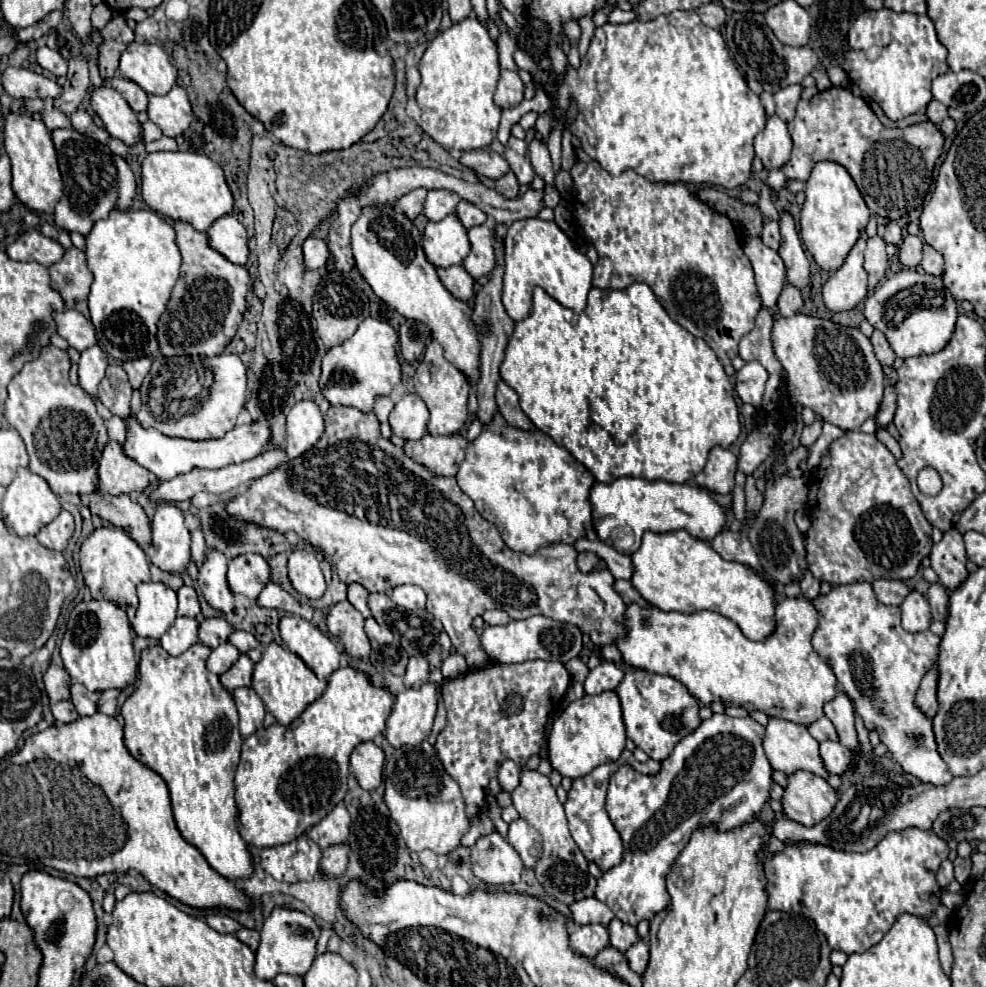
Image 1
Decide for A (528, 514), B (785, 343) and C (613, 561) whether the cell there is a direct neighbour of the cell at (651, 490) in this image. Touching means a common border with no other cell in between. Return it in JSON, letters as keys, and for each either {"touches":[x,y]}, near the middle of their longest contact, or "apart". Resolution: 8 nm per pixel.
{"A":{"touches":[590,505]},"B":"apart","C":{"touches":[613,547]}}

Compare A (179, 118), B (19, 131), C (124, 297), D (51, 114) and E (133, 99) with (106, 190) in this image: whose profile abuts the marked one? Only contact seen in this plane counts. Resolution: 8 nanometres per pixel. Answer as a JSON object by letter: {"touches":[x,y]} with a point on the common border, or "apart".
{"A":"apart","B":{"touches":[59,172]},"C":{"touches":[105,217]},"D":{"touches":[61,128]},"E":"apart"}

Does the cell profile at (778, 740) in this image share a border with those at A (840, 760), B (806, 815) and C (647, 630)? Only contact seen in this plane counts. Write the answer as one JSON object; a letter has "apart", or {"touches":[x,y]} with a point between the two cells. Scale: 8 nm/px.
{"A":{"touches":[822,760]},"B":{"touches":[808,771]},"C":{"touches":[788,719]}}

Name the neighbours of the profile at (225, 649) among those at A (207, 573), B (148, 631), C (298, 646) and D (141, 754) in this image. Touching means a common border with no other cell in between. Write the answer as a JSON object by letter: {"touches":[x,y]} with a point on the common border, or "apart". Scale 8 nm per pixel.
{"A":"apart","B":"apart","C":"apart","D":{"touches":[206,666]}}

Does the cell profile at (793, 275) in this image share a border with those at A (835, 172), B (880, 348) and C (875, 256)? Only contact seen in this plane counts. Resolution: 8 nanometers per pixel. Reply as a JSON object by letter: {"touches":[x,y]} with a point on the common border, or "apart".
{"A":{"touches":[802,242]},"B":"apart","C":"apart"}

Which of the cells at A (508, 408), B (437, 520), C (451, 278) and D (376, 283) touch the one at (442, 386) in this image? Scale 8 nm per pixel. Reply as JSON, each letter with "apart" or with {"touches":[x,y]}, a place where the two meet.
{"A":"apart","B":"apart","C":"apart","D":{"touches":[452,363]}}

